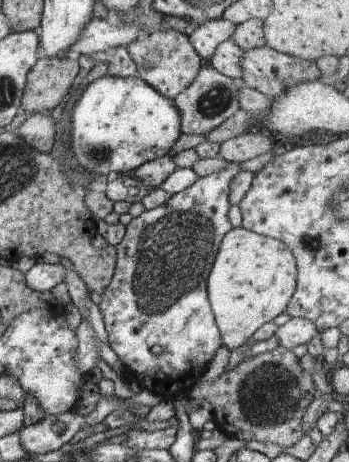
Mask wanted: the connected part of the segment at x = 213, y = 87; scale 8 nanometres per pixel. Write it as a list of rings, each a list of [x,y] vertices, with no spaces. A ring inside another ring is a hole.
[[[210,65],[202,67],[195,80],[175,98],[181,115],[181,132],[187,135],[208,135],[240,109],[241,83],[222,75]]]

